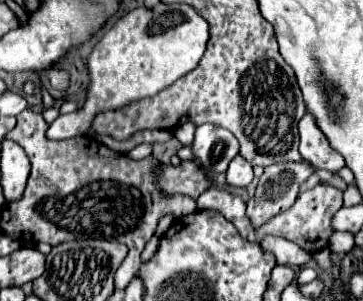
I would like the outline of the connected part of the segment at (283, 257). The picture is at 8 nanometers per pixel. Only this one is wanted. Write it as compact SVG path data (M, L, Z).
M266 237L262 241L262 249L264 251L272 251L274 257L278 259L278 263L284 263L284 265L290 265L290 267L300 267L300 265L306 265L312 255L304 249L300 249L296 243L288 241L288 239L282 239L282 237Z

